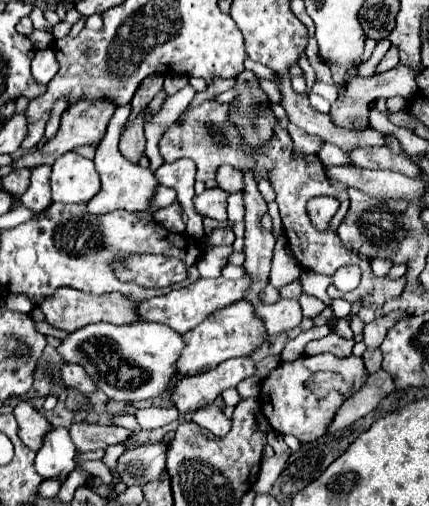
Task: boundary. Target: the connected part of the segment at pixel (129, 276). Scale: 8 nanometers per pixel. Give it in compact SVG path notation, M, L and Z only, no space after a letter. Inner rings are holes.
M131 256L115 264L115 274L125 282L135 282L145 288L167 288L187 278L185 262L171 256Z

